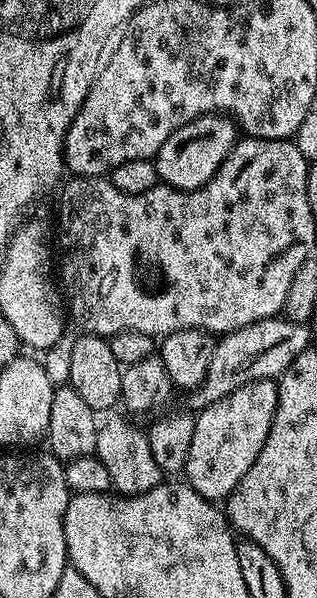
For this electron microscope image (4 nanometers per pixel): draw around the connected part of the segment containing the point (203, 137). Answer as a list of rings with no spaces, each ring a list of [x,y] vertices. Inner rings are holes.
[[[206,113],[204,117],[185,123],[185,127],[177,127],[165,143],[154,155],[157,175],[162,184],[172,189],[200,189],[225,163],[231,148],[237,140],[237,126],[230,117],[221,113]],[[236,133],[236,134],[235,134]]]

